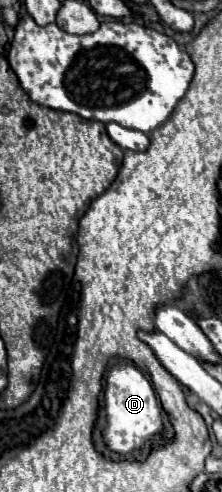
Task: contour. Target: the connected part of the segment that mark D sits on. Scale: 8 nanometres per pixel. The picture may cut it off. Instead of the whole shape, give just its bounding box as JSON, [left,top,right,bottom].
[104,364,162,456]

